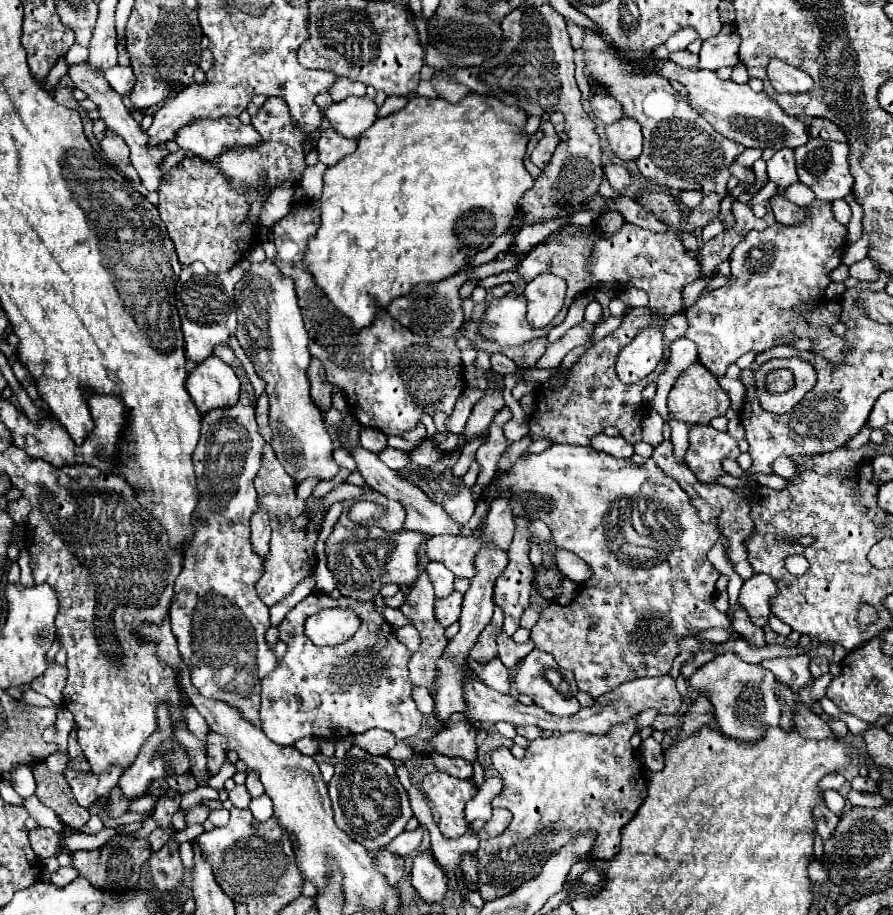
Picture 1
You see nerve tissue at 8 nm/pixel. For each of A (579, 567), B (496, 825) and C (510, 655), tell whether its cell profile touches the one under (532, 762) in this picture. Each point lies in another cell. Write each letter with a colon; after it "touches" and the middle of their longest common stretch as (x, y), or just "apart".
A: apart
B: touches (507, 825)
C: apart

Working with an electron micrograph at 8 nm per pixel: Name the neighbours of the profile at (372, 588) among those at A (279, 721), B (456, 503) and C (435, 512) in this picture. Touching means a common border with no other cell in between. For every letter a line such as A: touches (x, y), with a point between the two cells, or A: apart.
A: touches (357, 599)
B: apart
C: touches (413, 530)

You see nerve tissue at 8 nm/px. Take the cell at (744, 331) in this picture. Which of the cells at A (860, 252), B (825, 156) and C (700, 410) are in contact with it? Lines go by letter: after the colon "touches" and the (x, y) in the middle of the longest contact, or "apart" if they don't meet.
A: touches (841, 253)
B: touches (823, 200)
C: touches (706, 369)

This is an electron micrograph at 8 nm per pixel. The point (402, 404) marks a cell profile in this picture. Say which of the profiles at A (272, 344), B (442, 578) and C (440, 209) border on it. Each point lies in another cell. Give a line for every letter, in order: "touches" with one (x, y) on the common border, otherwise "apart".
A: touches (297, 304)
B: apart
C: touches (323, 289)

